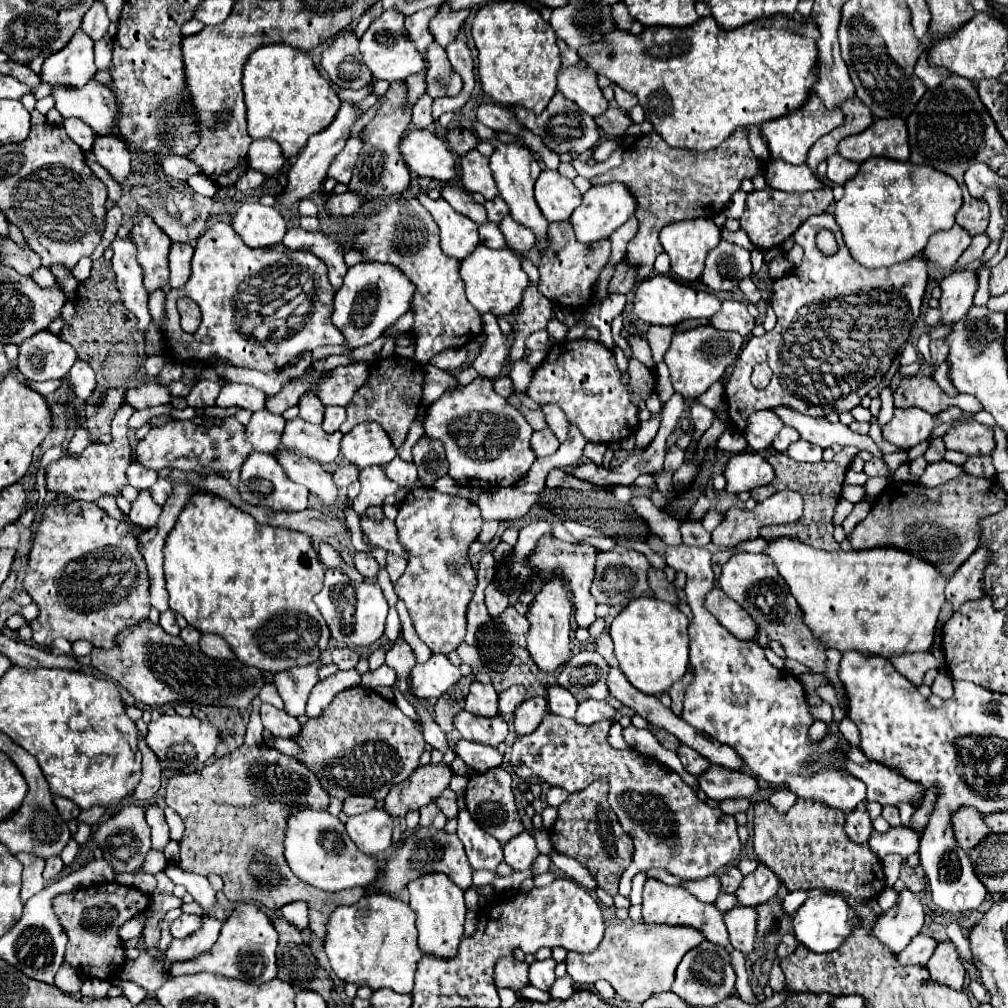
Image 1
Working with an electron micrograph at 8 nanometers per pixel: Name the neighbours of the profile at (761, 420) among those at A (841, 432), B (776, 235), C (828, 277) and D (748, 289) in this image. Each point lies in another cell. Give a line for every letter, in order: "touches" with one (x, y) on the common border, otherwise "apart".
A: touches (777, 417)
B: apart
C: touches (752, 414)
D: apart

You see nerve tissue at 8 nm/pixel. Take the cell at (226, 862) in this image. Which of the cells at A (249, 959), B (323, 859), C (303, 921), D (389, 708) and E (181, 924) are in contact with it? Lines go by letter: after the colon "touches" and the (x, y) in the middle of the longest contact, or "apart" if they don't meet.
A: touches (251, 902)
B: touches (289, 865)
C: touches (308, 907)
D: touches (315, 777)
E: apart

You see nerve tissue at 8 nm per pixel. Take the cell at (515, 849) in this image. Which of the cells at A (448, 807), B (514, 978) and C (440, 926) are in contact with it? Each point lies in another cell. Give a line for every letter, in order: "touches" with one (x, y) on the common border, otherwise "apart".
A: apart
B: apart
C: apart

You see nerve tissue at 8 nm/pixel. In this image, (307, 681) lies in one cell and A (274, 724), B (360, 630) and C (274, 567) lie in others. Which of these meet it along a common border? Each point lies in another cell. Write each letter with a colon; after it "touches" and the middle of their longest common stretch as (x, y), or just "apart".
A: touches (290, 714)
B: apart
C: touches (297, 666)

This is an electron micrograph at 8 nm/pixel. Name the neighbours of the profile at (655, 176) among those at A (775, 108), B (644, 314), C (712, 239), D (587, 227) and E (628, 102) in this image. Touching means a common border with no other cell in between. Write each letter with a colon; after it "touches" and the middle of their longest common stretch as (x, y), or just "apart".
A: touches (695, 150)
B: touches (646, 278)
C: touches (677, 221)
D: touches (625, 186)
E: apart

